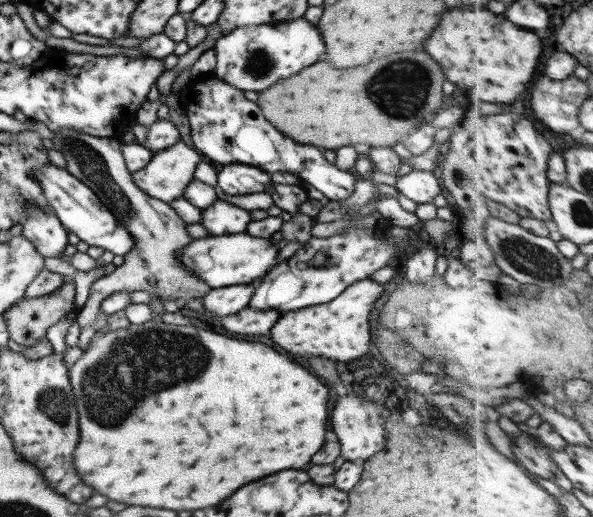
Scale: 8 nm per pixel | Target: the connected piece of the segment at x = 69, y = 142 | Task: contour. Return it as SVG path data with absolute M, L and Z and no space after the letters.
M62 127L52 130L49 140L52 149L64 157L65 170L89 187L100 203L134 236L134 247L121 260L116 261L114 271L99 277L90 285L87 300L76 315L79 329L92 327L97 333L106 327L106 317L98 314L98 310L101 301L116 292L148 291L156 293L157 298L176 300L179 306L187 303L191 297L202 299L210 287L180 263L180 248L192 242L186 231L187 224L170 209L169 204L149 197L132 182L118 139L88 135Z

